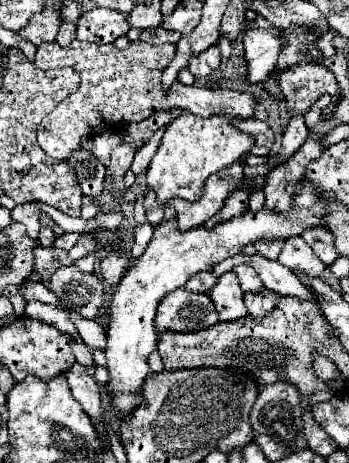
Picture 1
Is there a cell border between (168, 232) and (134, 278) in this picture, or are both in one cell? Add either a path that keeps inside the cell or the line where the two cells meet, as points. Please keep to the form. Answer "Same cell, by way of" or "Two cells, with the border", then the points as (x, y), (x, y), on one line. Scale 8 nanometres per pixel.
Same cell, by way of (162, 263)

